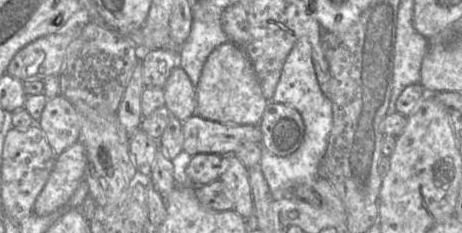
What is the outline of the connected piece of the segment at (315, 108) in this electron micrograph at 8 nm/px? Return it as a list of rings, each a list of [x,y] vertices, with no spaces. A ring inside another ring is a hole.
[[[306,38],[297,40],[288,54],[272,101],[295,108],[305,125],[304,140],[291,155],[278,157],[262,148],[259,165],[275,200],[291,194],[294,187],[312,183],[319,177],[333,126],[332,103],[320,88],[312,61],[311,47]]]

